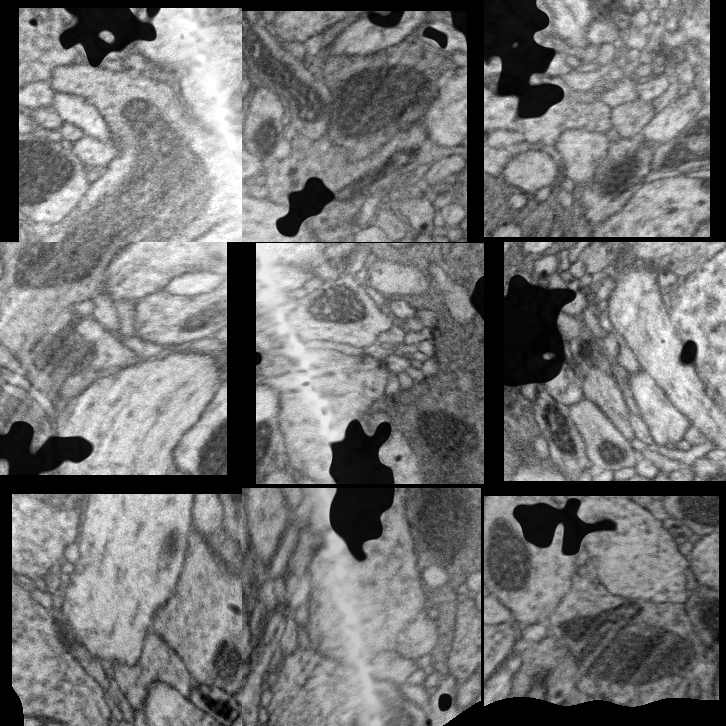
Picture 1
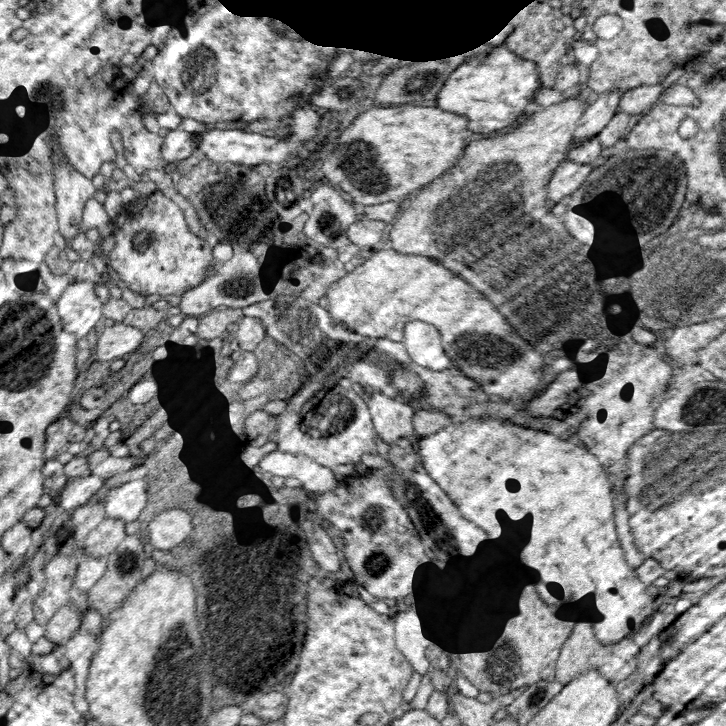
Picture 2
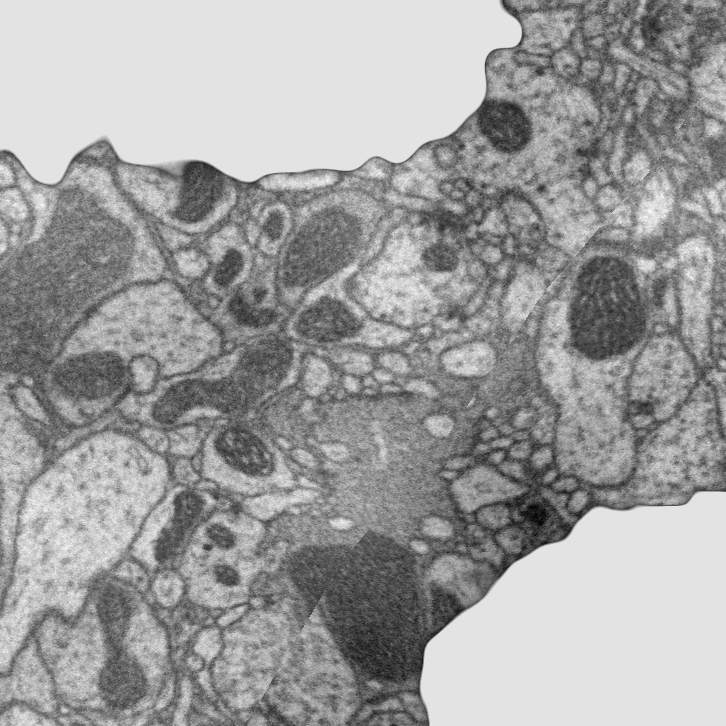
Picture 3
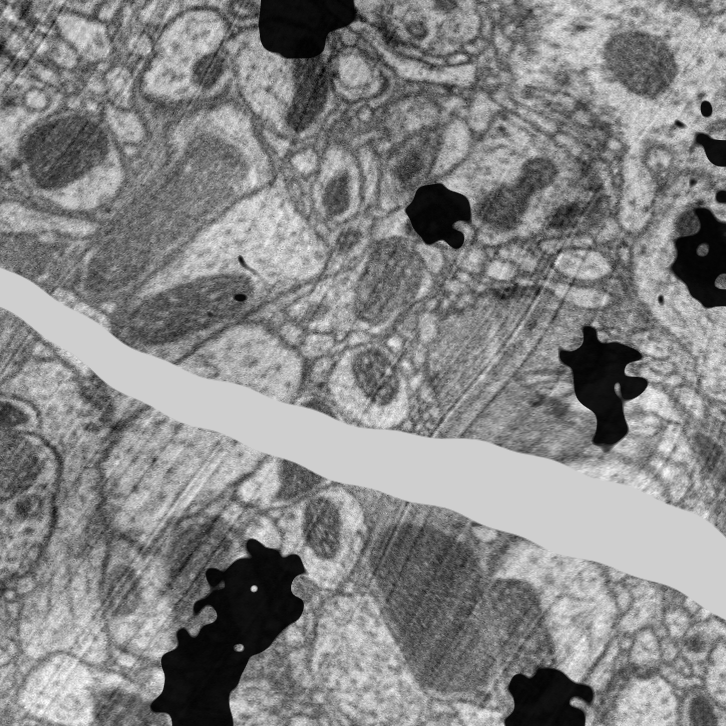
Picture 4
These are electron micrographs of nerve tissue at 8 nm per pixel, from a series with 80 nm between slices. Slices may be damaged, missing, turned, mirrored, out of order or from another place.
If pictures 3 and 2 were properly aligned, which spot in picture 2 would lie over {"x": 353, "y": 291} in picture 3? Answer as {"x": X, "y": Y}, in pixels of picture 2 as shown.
{"x": 221, "y": 258}

